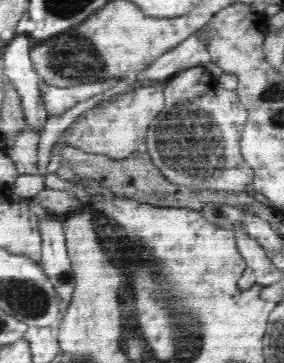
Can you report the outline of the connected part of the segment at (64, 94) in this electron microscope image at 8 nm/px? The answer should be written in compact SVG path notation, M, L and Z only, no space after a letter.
M115 77L115 79L99 81L99 83L85 83L67 88L47 85L46 89L40 91L40 98L43 102L44 110L49 116L61 115L61 113L65 113L65 111L77 105L79 101L107 91L123 78L125 77Z

